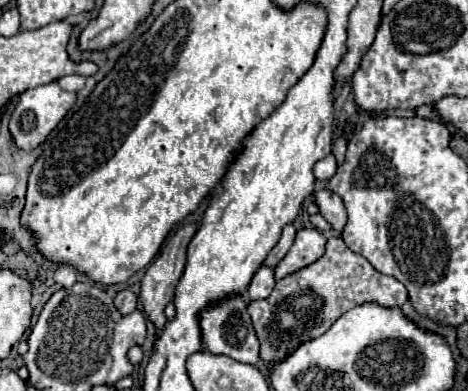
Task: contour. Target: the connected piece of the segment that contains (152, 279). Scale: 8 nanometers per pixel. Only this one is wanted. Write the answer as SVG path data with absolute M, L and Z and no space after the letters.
M183 225L179 227L163 245L159 257L147 267L145 275L143 275L143 281L141 281L141 303L143 303L143 309L145 309L145 315L147 319L157 327L157 329L163 329L165 323L167 323L167 317L165 317L165 307L167 303L171 303L175 299L175 287L183 275L183 269L185 269L185 261L187 261L187 245L191 241L191 237L195 235L195 225Z

